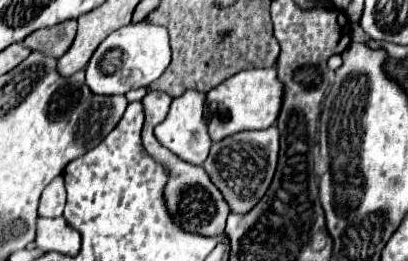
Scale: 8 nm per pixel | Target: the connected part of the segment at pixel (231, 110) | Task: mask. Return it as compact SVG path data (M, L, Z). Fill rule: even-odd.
M249 69L241 71L215 89L207 93L209 101L217 101L219 111L209 121L209 133L213 141L221 141L233 133L245 131L245 129L267 129L271 127L281 111L281 97L283 97L283 85L277 81L277 69Z

